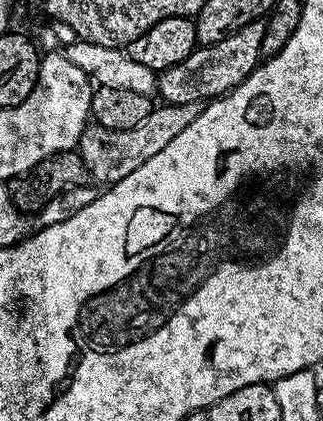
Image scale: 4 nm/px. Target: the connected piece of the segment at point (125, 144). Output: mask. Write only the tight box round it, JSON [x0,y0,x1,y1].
[77,103,201,183]

